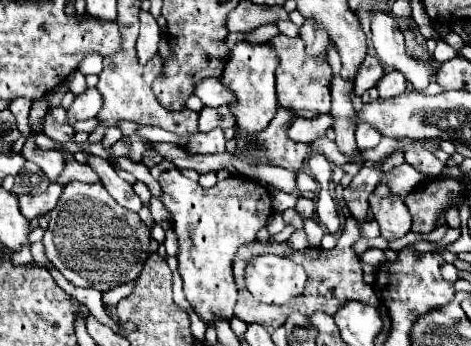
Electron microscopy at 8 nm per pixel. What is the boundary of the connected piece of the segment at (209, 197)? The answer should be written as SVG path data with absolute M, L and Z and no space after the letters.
M166 169L160 179L160 201L172 215L172 227L178 235L178 271L184 281L184 295L192 311L206 323L216 317L230 319L238 299L238 289L232 275L232 259L240 245L256 239L256 233L266 227L272 213L271 195L267 187L254 181L230 177L204 189L198 181L182 177L178 169Z

